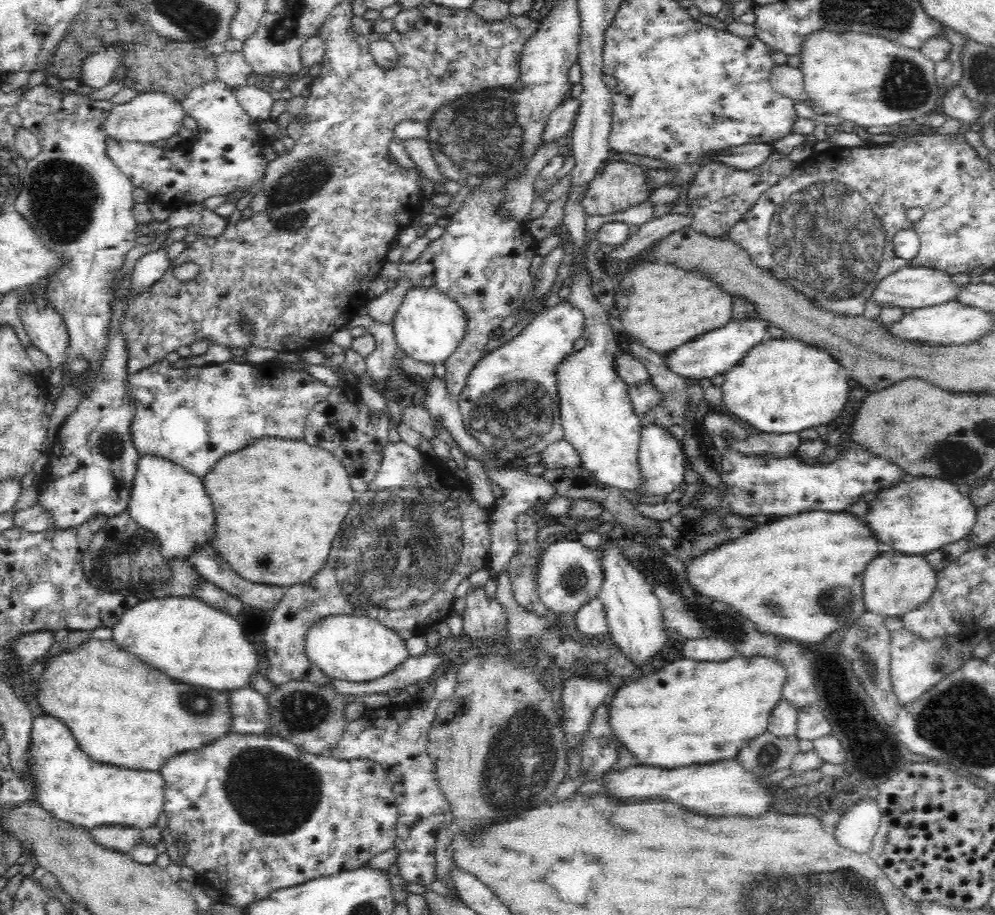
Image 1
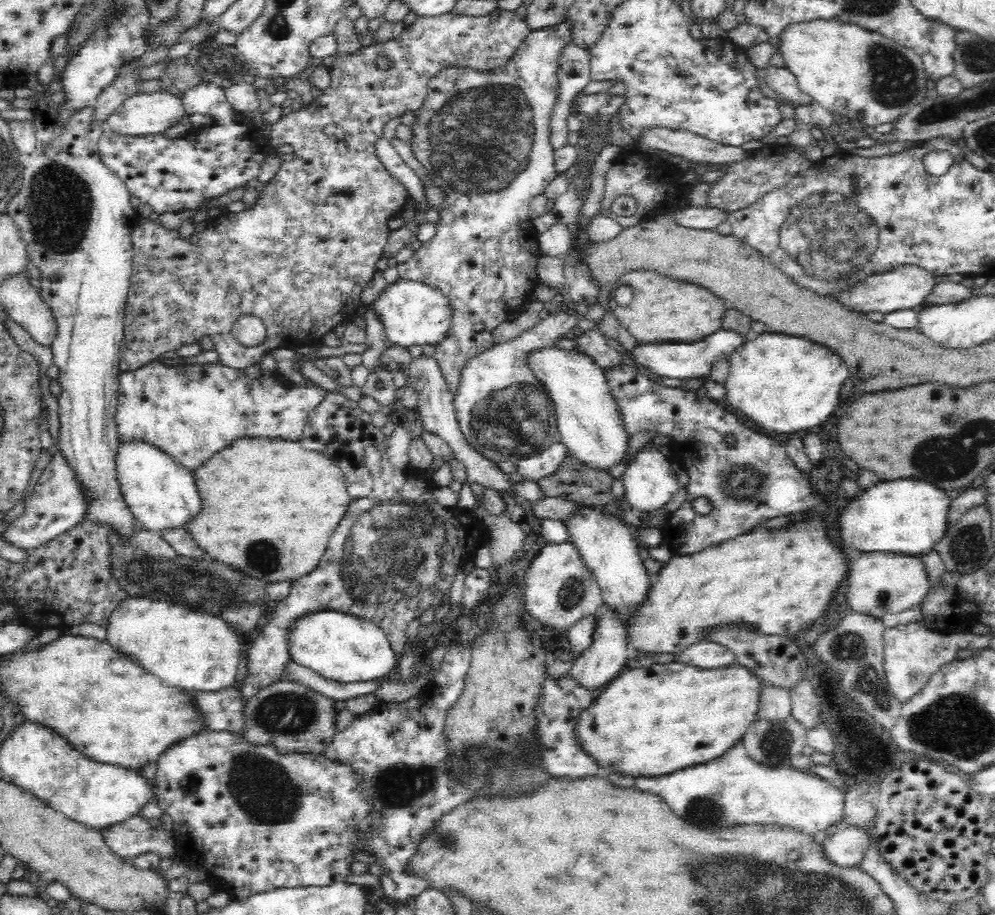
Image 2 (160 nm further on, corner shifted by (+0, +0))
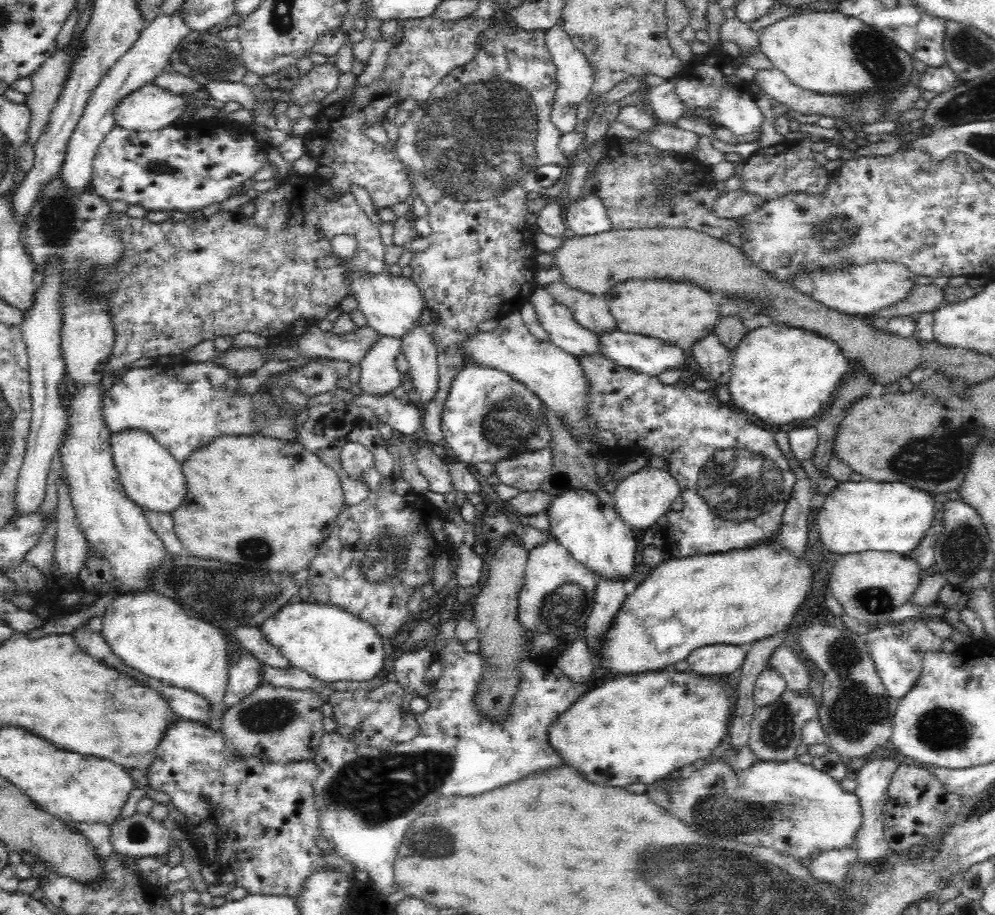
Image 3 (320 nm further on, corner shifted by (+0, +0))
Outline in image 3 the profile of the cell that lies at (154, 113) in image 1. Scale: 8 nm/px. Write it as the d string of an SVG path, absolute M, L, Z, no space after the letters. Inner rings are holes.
M155 83L146 84L138 90L134 90L132 94L128 94L114 110L115 124L124 130L134 132L154 132L162 130L167 126L177 124L177 118L186 110L186 102L182 95L174 94Z

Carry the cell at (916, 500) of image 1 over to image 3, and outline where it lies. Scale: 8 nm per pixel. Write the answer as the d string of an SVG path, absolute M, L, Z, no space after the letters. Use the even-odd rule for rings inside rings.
M844 481L820 498L816 525L823 548L838 557L867 551L909 556L927 537L939 513L933 493L904 482Z

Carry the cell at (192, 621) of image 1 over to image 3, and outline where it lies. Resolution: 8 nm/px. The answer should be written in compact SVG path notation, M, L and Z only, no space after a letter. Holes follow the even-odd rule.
M148 590L114 598L102 617L100 635L125 666L140 670L148 679L204 696L213 708L212 720L207 726L221 731L223 723L220 718L226 710L223 699L232 666L228 659L231 640L226 640L222 627L190 618L179 604Z

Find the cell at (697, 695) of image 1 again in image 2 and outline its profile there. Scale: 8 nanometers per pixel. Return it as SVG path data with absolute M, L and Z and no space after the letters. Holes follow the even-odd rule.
M677 660L668 662L668 664L652 664L652 666L645 663L640 668L634 668L632 670L625 668L624 670L626 670L626 672L619 674L619 676L604 689L603 694L595 701L595 704L592 704L592 707L588 708L588 711L585 711L582 716L580 716L577 735L579 736L579 741L582 742L583 748L586 749L592 757L596 758L600 767L608 768L614 773L634 777L651 777L670 774L675 770L688 768L696 764L704 764L710 762L712 759L724 756L724 754L732 749L739 741L743 741L744 736L748 733L748 730L751 729L752 722L755 722L758 716L763 689L765 686L768 686L768 683L765 683L759 678L756 671L749 670L746 666L741 666L737 662L730 664L728 667L716 670L701 670L699 667L688 666Z

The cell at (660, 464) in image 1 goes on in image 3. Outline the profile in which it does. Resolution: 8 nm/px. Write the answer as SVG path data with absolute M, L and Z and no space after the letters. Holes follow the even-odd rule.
M644 466L636 474L630 474L619 481L611 505L632 529L648 530L662 515L671 510L672 502L681 494L679 488L679 482L668 470L661 470L658 466Z

